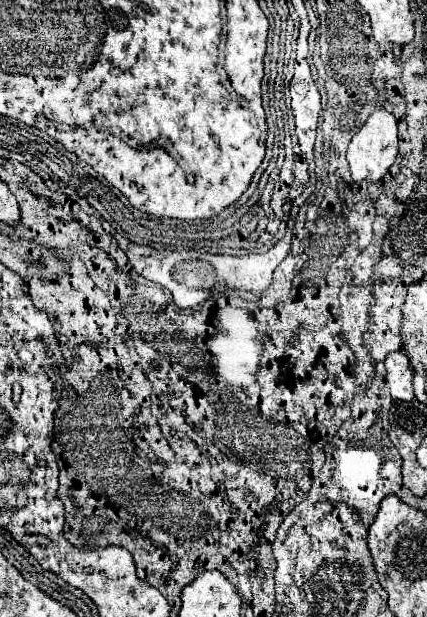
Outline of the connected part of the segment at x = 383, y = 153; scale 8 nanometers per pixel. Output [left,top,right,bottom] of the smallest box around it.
[347,109,399,181]

